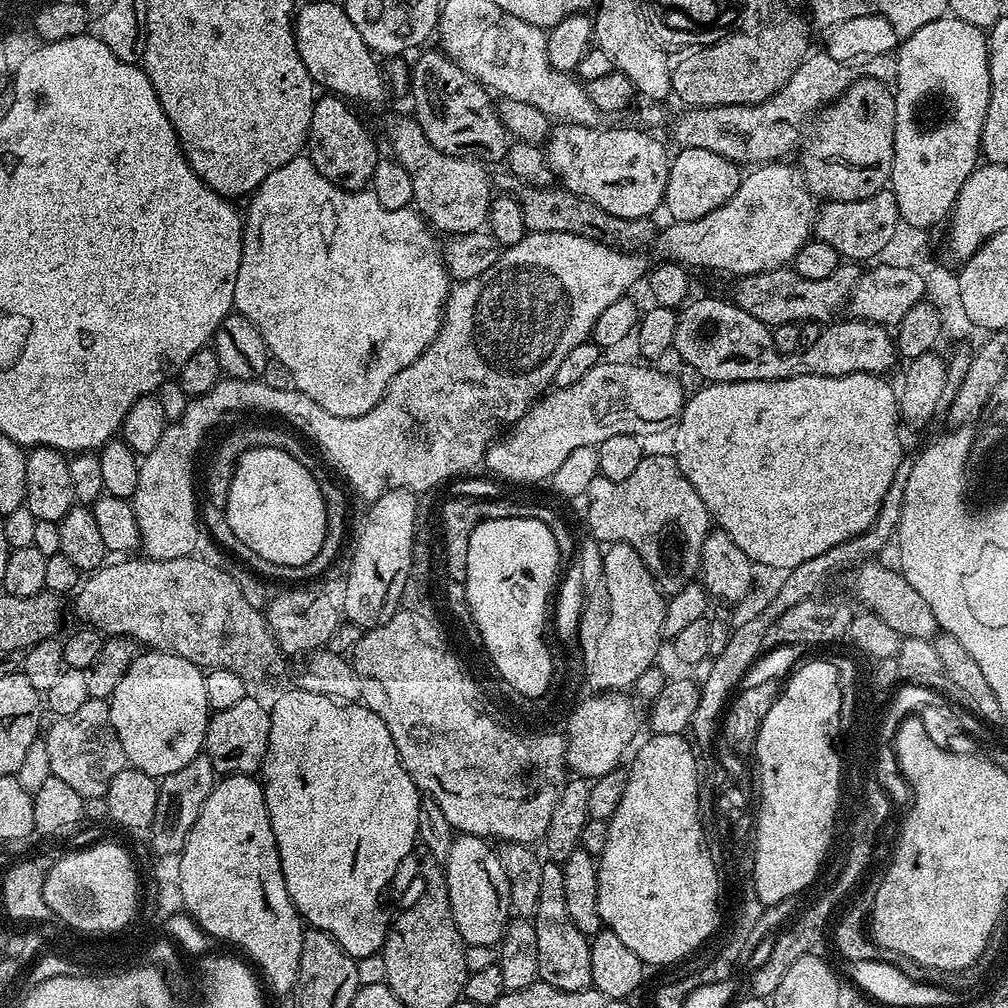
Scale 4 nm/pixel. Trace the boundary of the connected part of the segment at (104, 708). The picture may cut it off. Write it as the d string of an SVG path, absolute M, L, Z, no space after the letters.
M90 698L86 706L82 706L76 713L66 714L51 722L53 724L49 728L47 725L43 742L46 754L50 754L52 775L62 778L62 782L78 790L80 796L107 797L110 782L114 782L114 774L126 766L122 742L118 742L107 703L100 698Z

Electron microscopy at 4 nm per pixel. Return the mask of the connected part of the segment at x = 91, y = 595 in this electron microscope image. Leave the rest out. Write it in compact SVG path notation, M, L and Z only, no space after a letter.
M190 555L180 558L170 558L169 560L151 560L147 558L140 558L140 560L132 560L136 558L120 558L117 564L105 563L103 566L92 572L81 583L78 591L75 593L76 599L76 616L89 628L95 628L97 632L103 634L105 637L111 638L113 636L125 637L137 645L143 646L145 649L153 652L169 652L175 656L186 658L190 662L194 662L201 670L211 670L214 668L225 668L234 674L238 674L244 681L252 682L252 680L264 680L267 676L272 676L275 672L280 672L284 668L284 660L286 660L285 653L281 652L279 644L272 636L272 631L268 629L268 621L265 613L260 612L254 605L248 601L246 593L240 589L240 584L228 572L223 572L216 564L211 564L208 560L196 560L195 555Z

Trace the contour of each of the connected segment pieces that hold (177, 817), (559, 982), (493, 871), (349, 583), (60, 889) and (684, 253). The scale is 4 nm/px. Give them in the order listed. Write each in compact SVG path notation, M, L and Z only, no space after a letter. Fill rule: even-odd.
M201 754L186 762L182 770L174 770L174 774L159 781L158 806L154 806L154 822L150 829L152 848L156 854L175 857L181 852L194 822L198 822L198 814L202 814L206 798L210 798L217 779L218 773L210 758Z
M544 862L542 863L542 882L540 883L540 889L538 893L538 910L534 917L534 923L536 925L536 933L538 934L538 977L541 980L547 982L550 986L554 986L558 990L566 990L567 992L581 992L587 988L593 987L592 975L590 974L590 940L589 937L582 934L582 930L578 930L578 926L574 926L574 922L570 922L570 914L566 914L566 890L562 890L562 867L556 862Z
M460 834L453 839L450 854L442 861L452 917L465 945L499 945L512 912L510 882L506 870L502 870L499 851L491 846L485 837Z
M393 492L373 509L372 518L365 529L356 564L350 566L351 575L343 585L342 612L360 630L377 628L385 624L394 613L392 606L404 582L403 570L408 567L408 548L412 533L413 502L404 492Z
M99 842L87 848L69 850L60 861L53 863L46 874L44 897L53 917L58 920L72 920L80 928L116 928L131 925L132 915L137 915L142 900L142 880L136 877L132 856L120 844Z
M773 162L770 164L762 164L751 169L752 172L741 179L737 192L732 198L725 201L721 208L712 210L706 214L705 217L698 218L696 221L678 221L669 223L669 228L664 229L659 233L656 240L656 247L658 246L662 258L675 261L677 264L687 266L689 269L693 268L713 268L716 272L733 272L736 278L743 278L748 276L757 276L760 272L770 272L775 268L785 267L789 262L795 261L798 250L808 239L813 235L813 221L817 218L818 204L811 192L802 183L802 172L796 168L791 168L788 162Z

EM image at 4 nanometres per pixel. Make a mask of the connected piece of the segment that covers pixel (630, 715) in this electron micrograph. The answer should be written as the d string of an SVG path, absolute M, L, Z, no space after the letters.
M623 691L592 694L581 699L583 707L577 712L572 731L572 764L579 769L580 778L595 778L615 772L621 766L620 759L636 732L636 708L632 705L633 697Z

